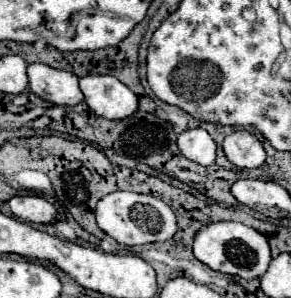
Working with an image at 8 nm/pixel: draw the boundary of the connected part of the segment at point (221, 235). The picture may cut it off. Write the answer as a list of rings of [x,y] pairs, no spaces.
[[[233,221],[211,223],[211,225],[203,227],[195,237],[193,253],[201,263],[211,267],[213,271],[237,275],[243,279],[261,277],[271,263],[271,249],[269,249],[267,237],[263,233],[259,233],[257,229],[251,229],[243,223],[233,223]]]

